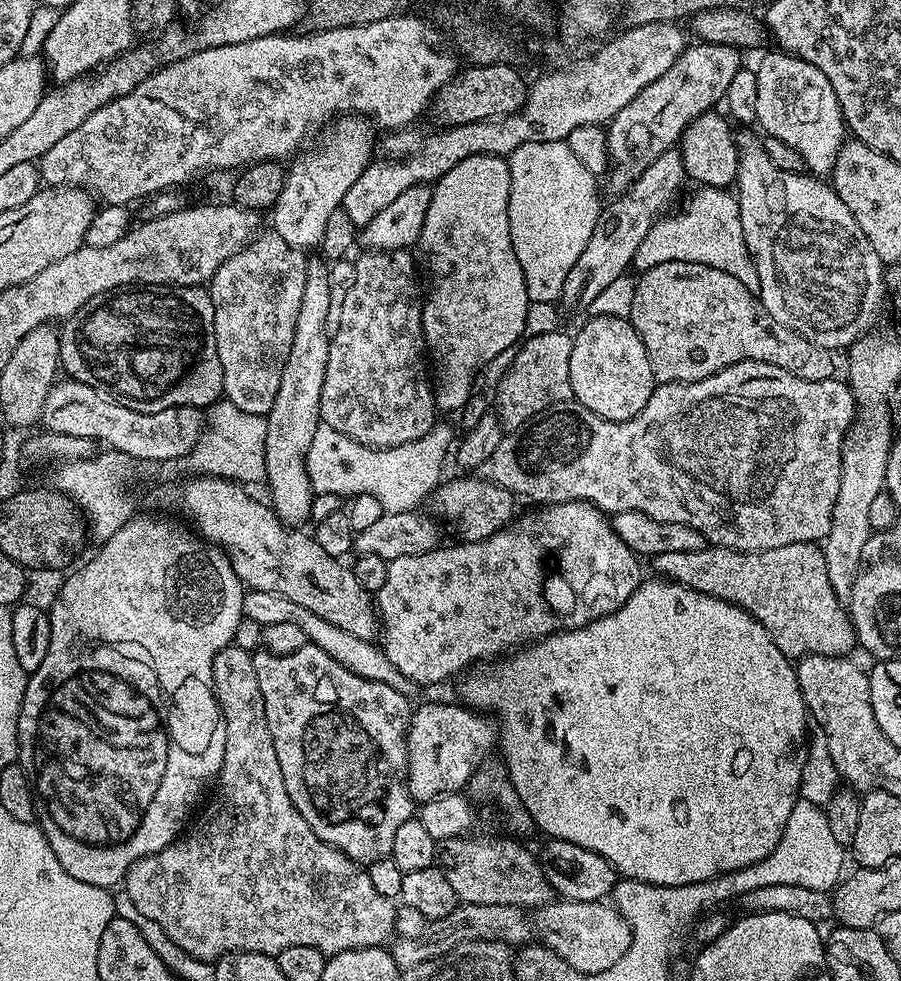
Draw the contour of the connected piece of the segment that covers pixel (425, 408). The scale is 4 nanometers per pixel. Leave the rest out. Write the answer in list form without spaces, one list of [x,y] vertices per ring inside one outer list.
[[[409,249],[361,253],[354,260],[356,281],[346,294],[342,322],[330,336],[320,419],[359,444],[393,448],[422,438],[438,423],[422,326],[422,284],[416,281],[417,257]]]

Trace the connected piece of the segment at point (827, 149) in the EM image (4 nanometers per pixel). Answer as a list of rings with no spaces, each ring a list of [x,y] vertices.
[[[783,50],[768,52],[760,60],[760,65],[755,65],[758,84],[758,102],[755,123],[761,124],[767,135],[782,138],[793,150],[804,159],[804,168],[812,174],[831,173],[835,166],[835,158],[846,141],[846,125],[844,115],[840,109],[838,98],[822,70],[801,56],[793,56]]]

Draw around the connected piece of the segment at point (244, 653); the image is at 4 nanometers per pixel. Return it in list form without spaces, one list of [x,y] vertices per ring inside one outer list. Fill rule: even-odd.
[[[229,646],[222,649],[214,658],[212,667],[212,689],[216,692],[220,710],[224,713],[226,722],[226,754],[222,758],[218,783],[215,785],[216,793],[213,794],[212,801],[208,805],[207,803],[203,805],[204,813],[197,818],[196,825],[194,825],[194,820],[191,827],[173,844],[167,844],[162,850],[128,867],[128,872],[122,881],[123,891],[130,894],[130,902],[138,906],[141,914],[146,914],[146,918],[154,918],[154,922],[158,922],[158,926],[162,926],[162,930],[166,930],[170,939],[178,942],[178,946],[182,946],[182,950],[186,950],[188,954],[194,954],[194,958],[203,960],[215,962],[228,952],[257,952],[274,958],[282,950],[286,950],[286,946],[314,946],[322,950],[325,956],[330,957],[337,956],[339,952],[346,950],[375,948],[383,945],[395,933],[394,918],[397,905],[390,898],[378,894],[378,890],[374,890],[367,871],[361,865],[346,858],[346,854],[342,854],[334,846],[322,842],[322,838],[318,838],[318,834],[314,834],[314,830],[306,826],[306,818],[298,814],[294,802],[290,802],[290,794],[286,794],[286,782],[282,778],[282,766],[278,766],[278,754],[274,754],[270,726],[266,726],[266,706],[262,702],[260,676],[254,674],[252,652],[249,649],[236,647]]]

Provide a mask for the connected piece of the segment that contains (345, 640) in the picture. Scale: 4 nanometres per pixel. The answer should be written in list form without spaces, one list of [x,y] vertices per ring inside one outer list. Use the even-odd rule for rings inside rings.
[[[251,590],[244,593],[244,614],[250,621],[253,620],[258,626],[268,627],[278,622],[296,623],[307,636],[307,639],[318,645],[322,650],[356,674],[364,678],[370,678],[376,682],[382,682],[386,686],[394,686],[394,690],[405,694],[413,691],[412,681],[407,680],[398,669],[392,665],[390,658],[386,658],[383,647],[377,646],[371,640],[358,638],[358,634],[350,634],[350,630],[342,630],[326,618],[318,618],[306,606],[298,606],[298,602],[292,602],[290,598],[284,598],[282,594],[270,594],[269,592],[253,592]]]

